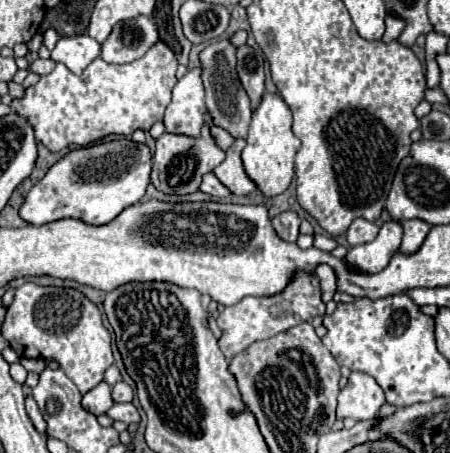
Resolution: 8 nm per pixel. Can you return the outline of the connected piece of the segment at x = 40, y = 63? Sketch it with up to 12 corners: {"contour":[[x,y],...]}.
{"contour":[[37,58],[29,70],[37,74],[49,74],[55,62]]}

